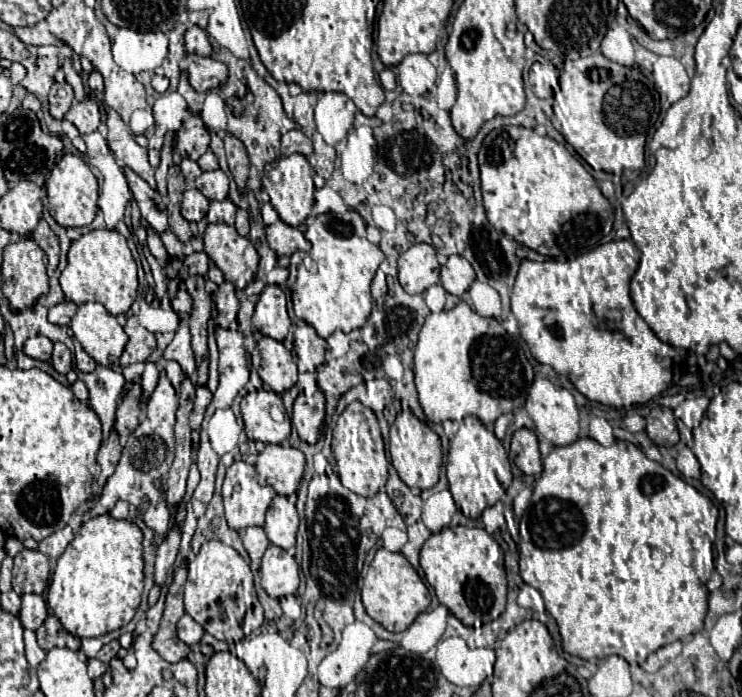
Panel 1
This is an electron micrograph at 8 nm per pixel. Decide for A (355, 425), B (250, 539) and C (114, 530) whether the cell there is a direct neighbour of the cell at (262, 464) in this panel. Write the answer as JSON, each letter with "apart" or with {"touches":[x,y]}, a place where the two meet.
{"A":"apart","B":"apart","C":"apart"}

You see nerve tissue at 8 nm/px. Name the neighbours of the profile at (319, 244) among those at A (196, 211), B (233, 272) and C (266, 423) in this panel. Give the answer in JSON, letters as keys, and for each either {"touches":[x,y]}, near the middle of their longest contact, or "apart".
{"A":"apart","B":"apart","C":"apart"}

